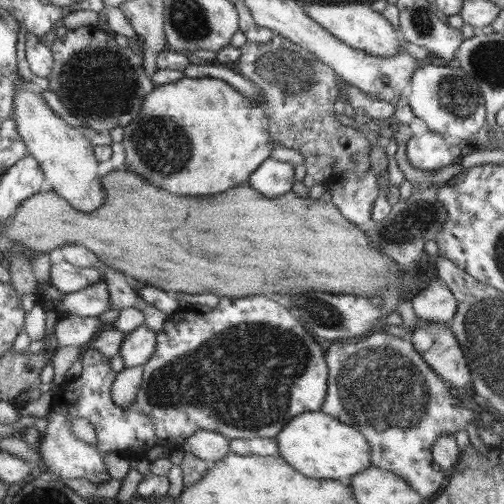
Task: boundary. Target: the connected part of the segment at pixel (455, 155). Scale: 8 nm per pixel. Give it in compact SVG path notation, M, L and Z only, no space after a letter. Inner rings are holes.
M435 133L412 136L407 140L405 154L409 164L418 170L438 171L459 163L467 147Z

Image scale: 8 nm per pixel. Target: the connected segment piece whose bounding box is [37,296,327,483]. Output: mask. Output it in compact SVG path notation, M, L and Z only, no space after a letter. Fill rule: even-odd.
M245 296L245 297L218 297L218 303L211 308L209 312L201 313L198 310L190 310L189 307L183 305L177 312L169 316L163 330L157 333L157 350L152 359L144 365L144 378L141 388L137 394L137 400L129 406L129 408L121 409L118 404L115 404L112 396L112 383L116 378L117 373L111 370L111 357L101 353L95 348L87 348L82 355L82 373L81 377L64 380L63 383L54 390L51 401L51 408L46 416L48 426L47 430L41 434L37 445L41 447L43 453L43 461L48 466L48 473L57 474L63 479L84 478L91 483L108 482L112 479L112 474L109 473L105 466L105 454L111 452L119 452L126 458L144 457L146 452L155 446L163 446L169 451L179 448L183 440L187 436L191 436L195 431L213 431L223 435L230 440L235 439L252 439L259 438L275 438L277 432L283 428L284 424L289 422L293 416L297 416L300 412L319 411L323 398L325 398L326 382L327 382L327 365L324 361L323 342L315 338L310 332L305 332L302 324L287 312L287 308L279 305L277 302L263 296ZM75 417L89 418L95 429L97 429L98 443L96 445L87 444L83 440L70 435L71 423Z

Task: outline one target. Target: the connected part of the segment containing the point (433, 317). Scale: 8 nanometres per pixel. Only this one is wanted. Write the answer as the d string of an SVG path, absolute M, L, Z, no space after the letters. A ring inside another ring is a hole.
M431 278L419 294L409 297L413 312L419 321L448 325L456 310L457 301L443 282Z

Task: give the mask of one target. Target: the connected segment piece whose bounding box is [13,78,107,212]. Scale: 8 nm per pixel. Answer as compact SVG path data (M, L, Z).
M22 78L17 84L15 98L15 123L28 147L29 153L37 160L45 173L50 189L65 197L73 208L81 212L91 212L101 208L107 200L107 191L103 185L103 174L99 172L99 162L89 133L72 127L65 119L57 116L41 93L30 87L30 82Z

